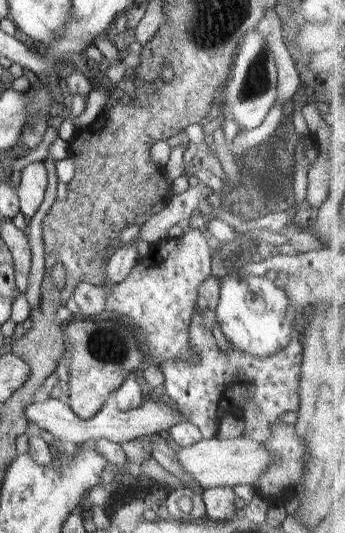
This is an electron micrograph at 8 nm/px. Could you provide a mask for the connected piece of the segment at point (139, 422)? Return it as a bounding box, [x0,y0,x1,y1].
[24,398,187,445]

